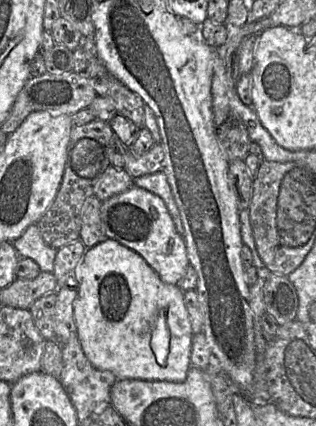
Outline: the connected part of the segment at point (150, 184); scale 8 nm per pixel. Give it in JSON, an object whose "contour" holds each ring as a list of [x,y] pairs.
{"contour":[[[160,170],[153,174],[134,178],[133,181],[135,186],[158,195],[165,202],[177,232],[184,238],[184,226],[180,217],[180,212],[165,173]]]}

